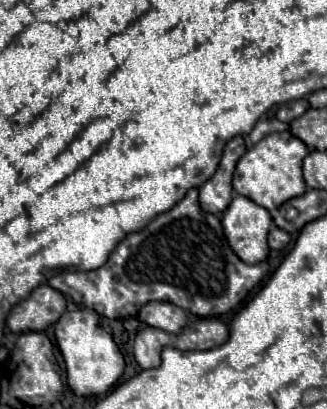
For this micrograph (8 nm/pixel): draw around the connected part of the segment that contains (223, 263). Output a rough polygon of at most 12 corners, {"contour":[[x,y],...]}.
{"contour":[[197,189],[95,271],[47,283],[107,319],[235,309],[265,277]]}

